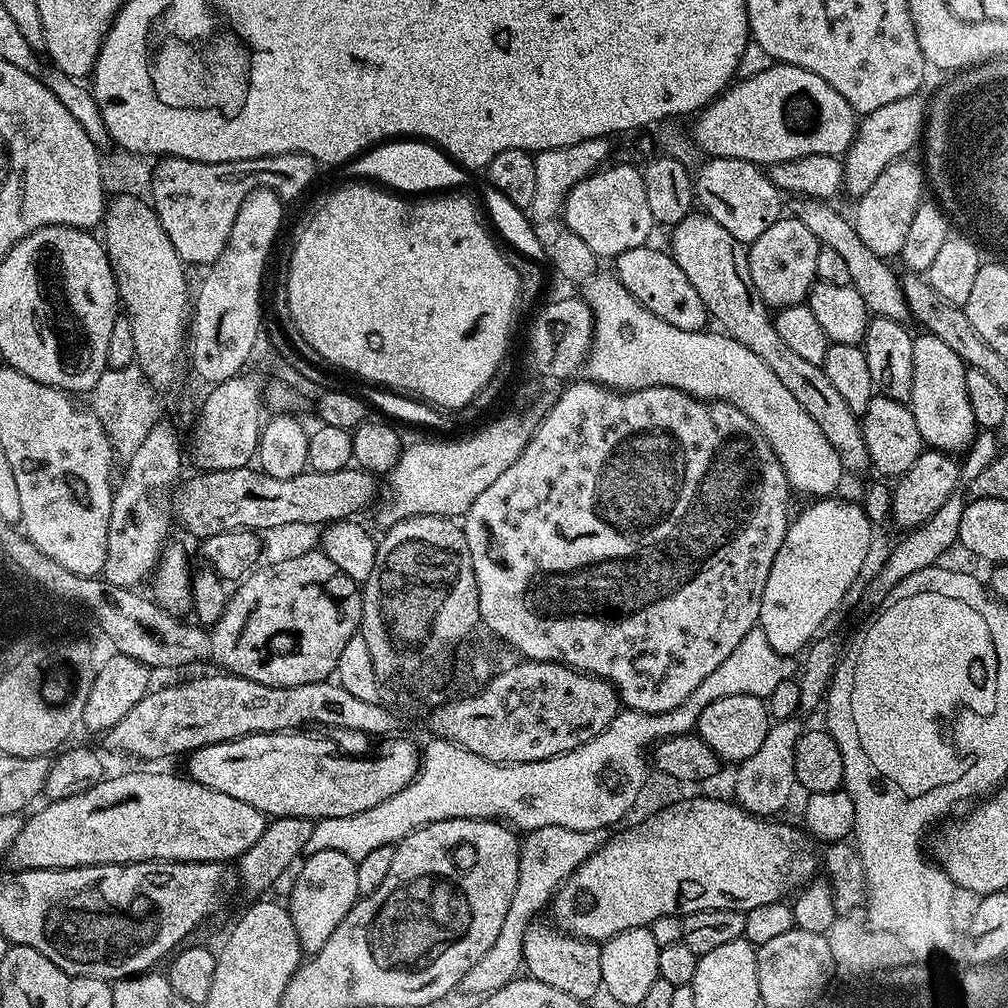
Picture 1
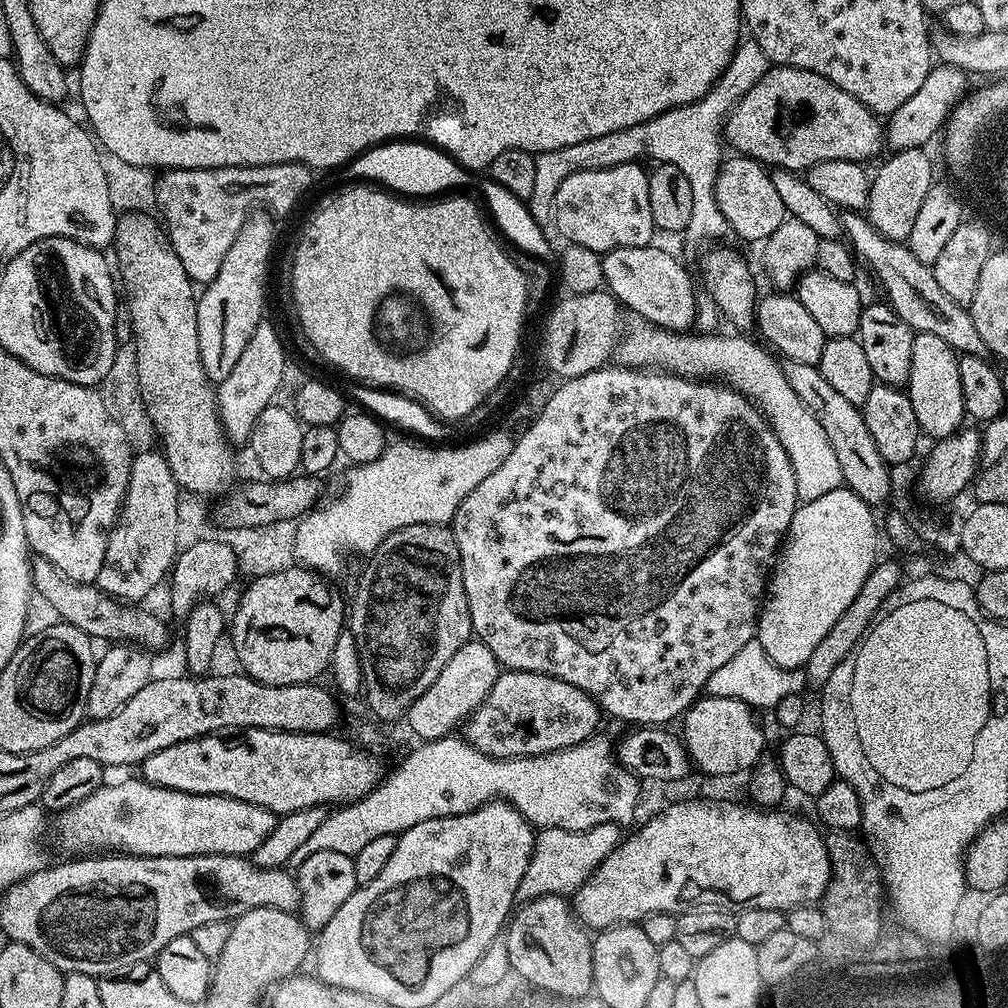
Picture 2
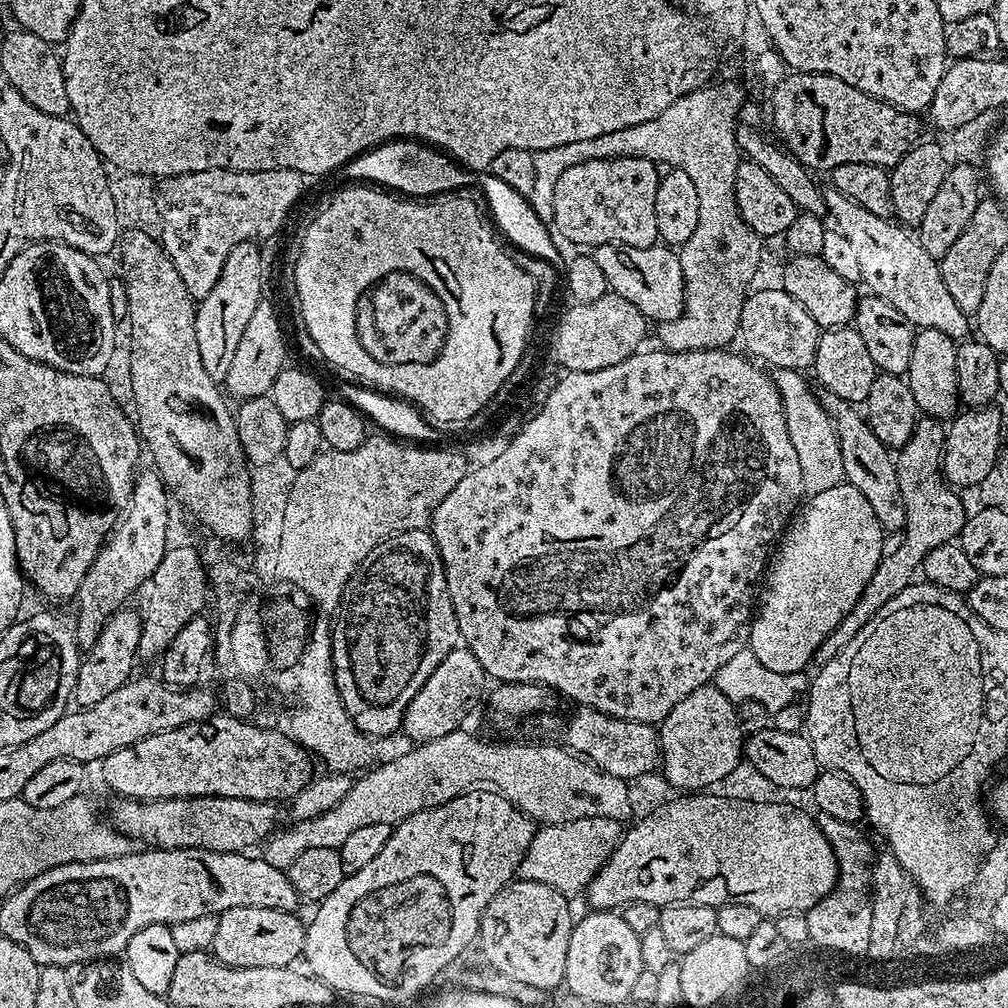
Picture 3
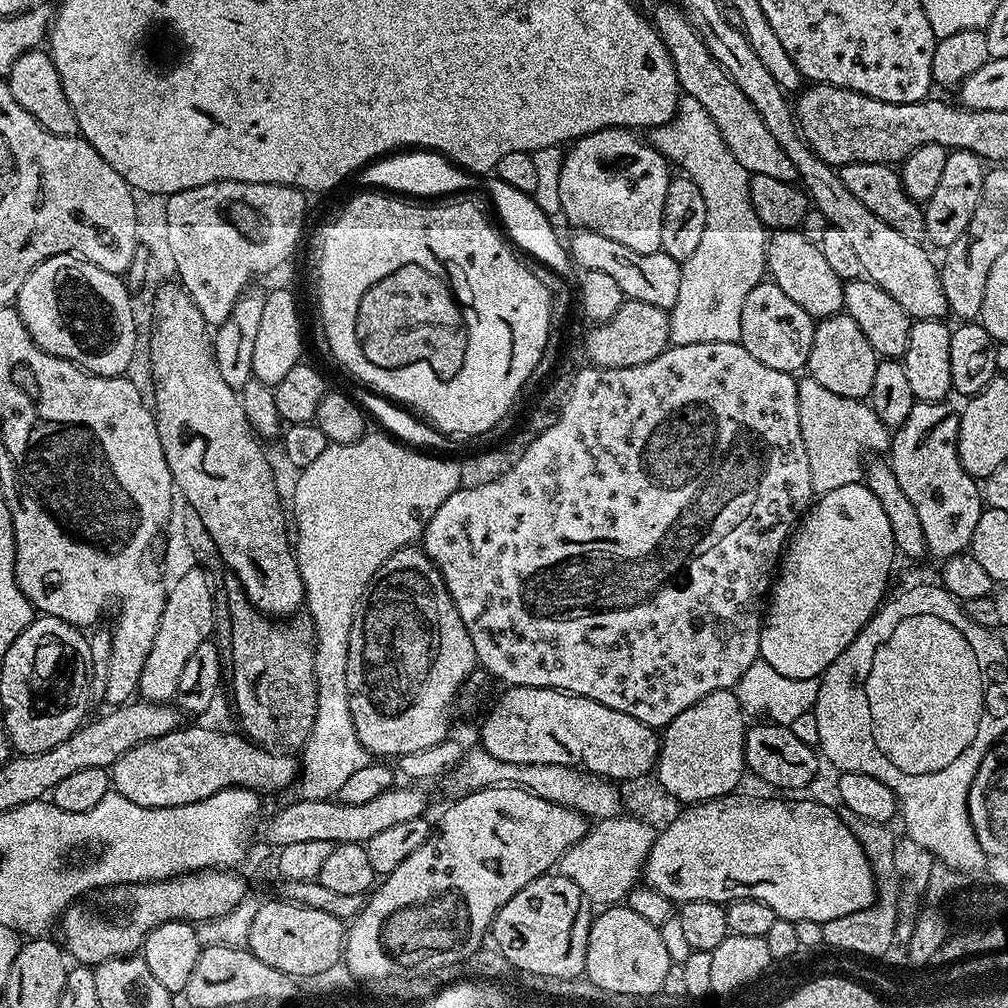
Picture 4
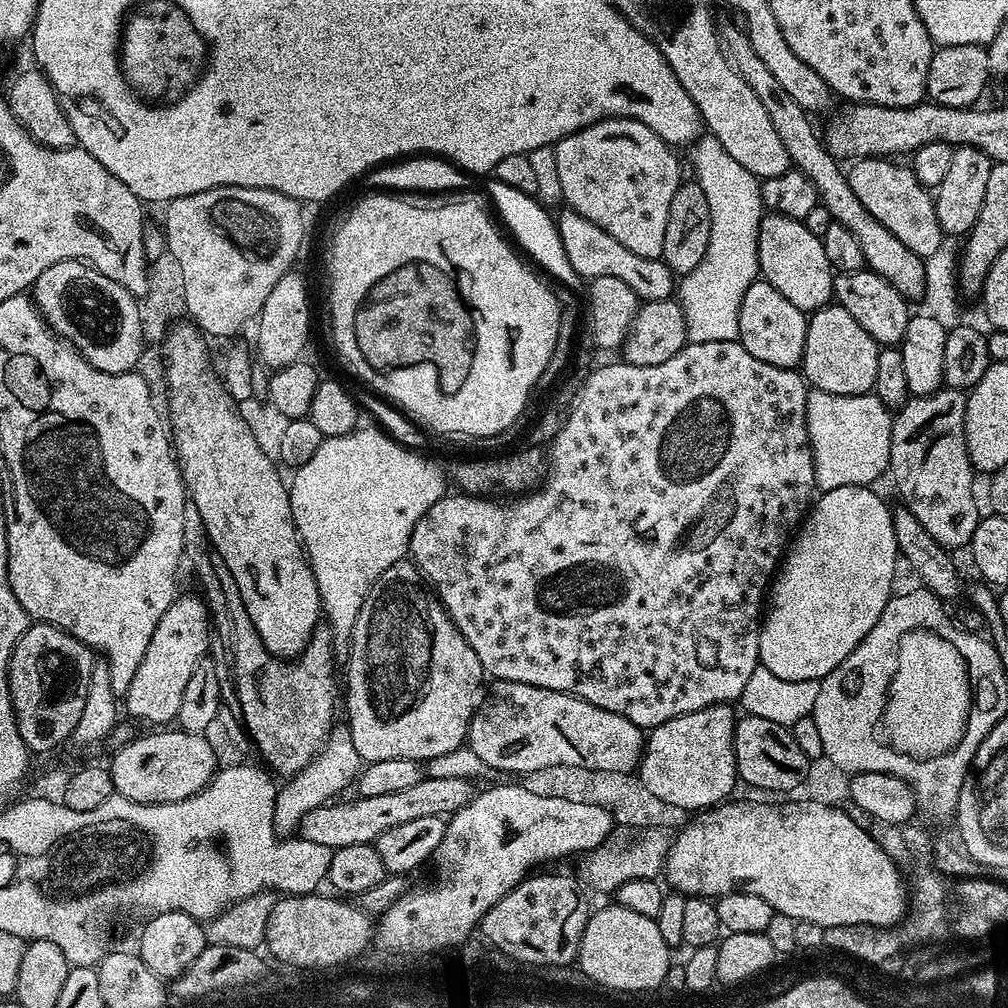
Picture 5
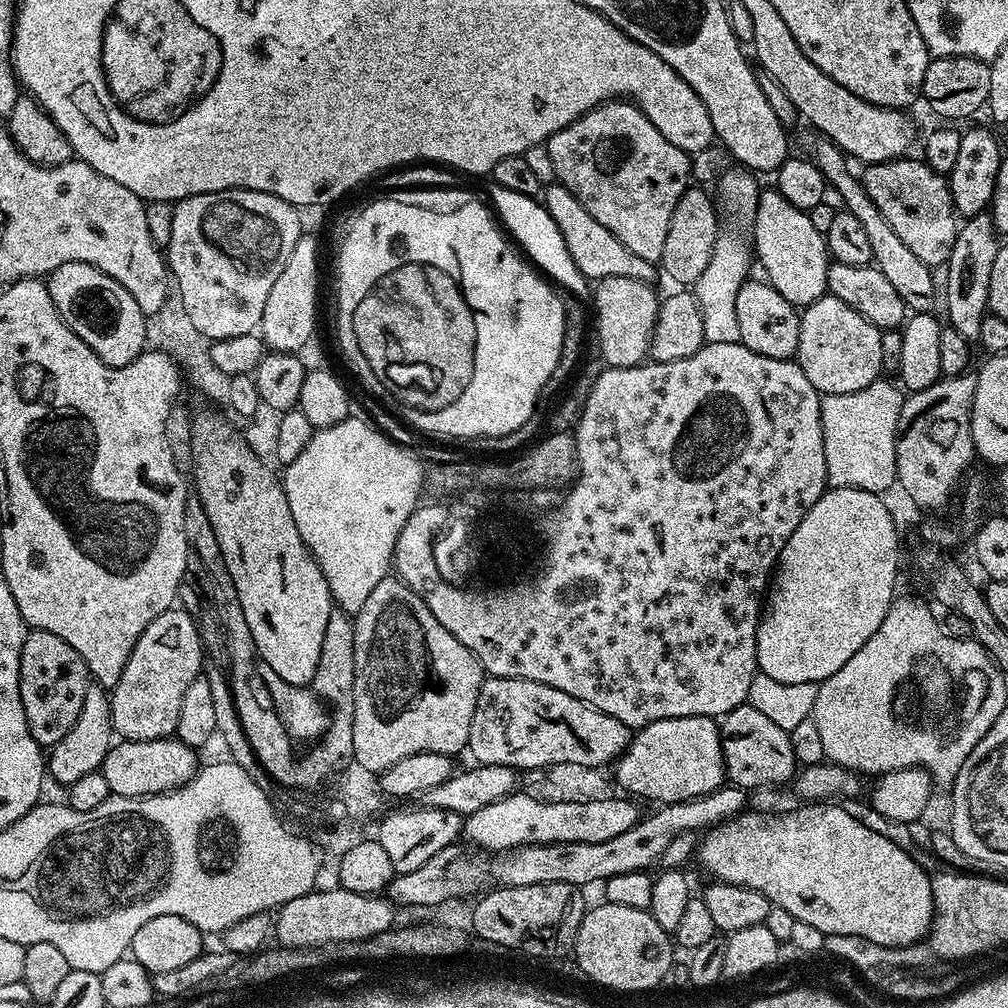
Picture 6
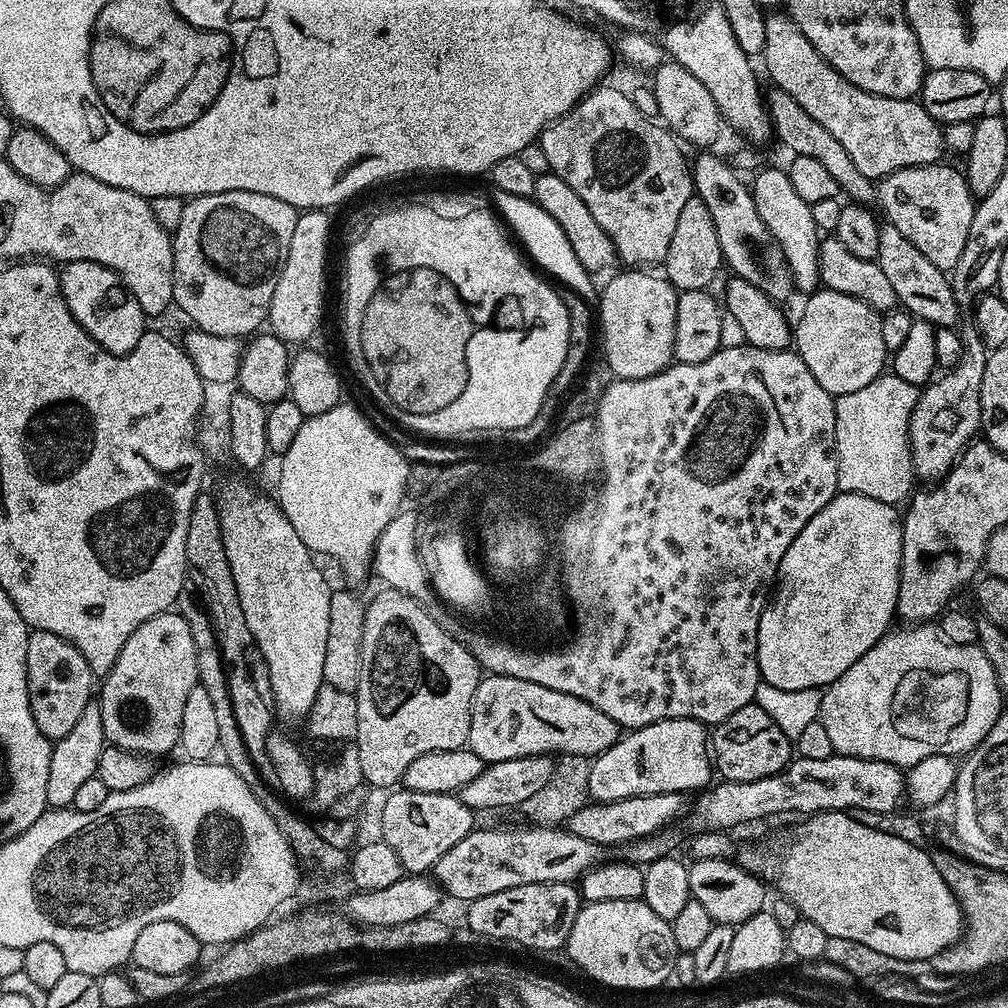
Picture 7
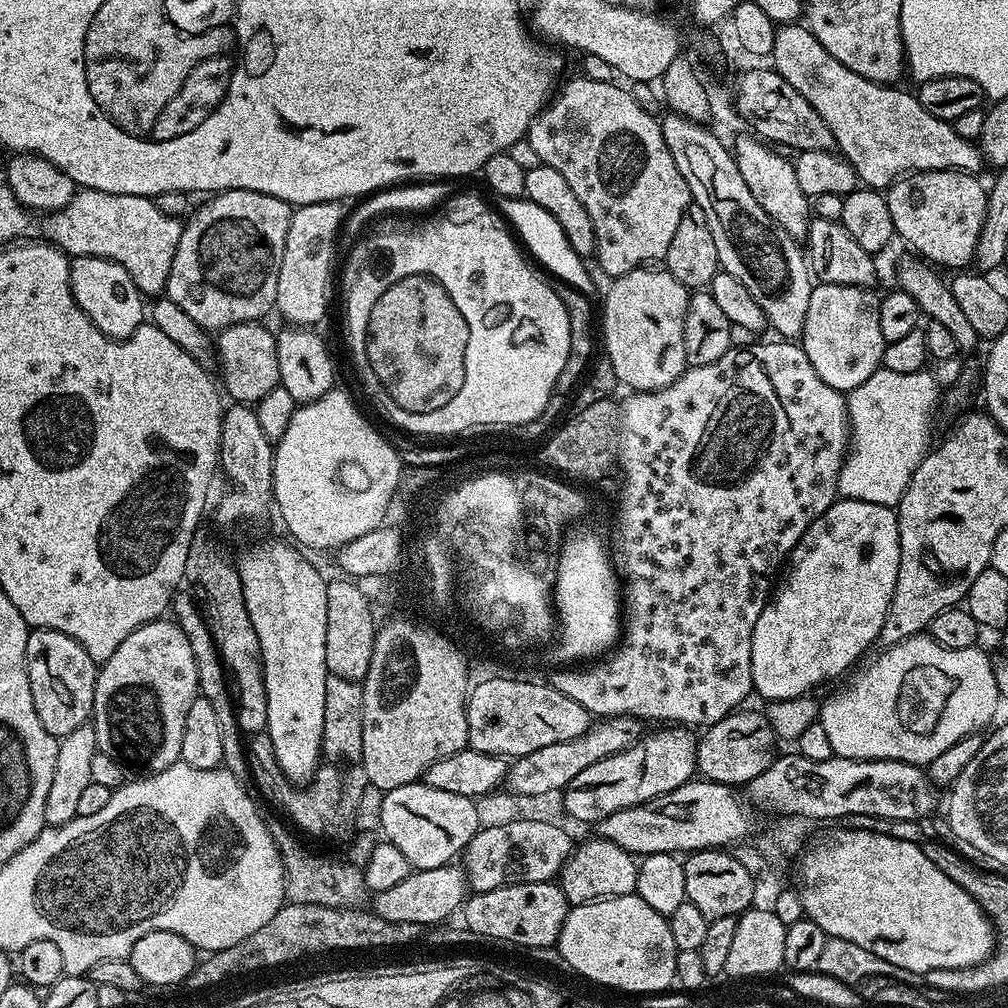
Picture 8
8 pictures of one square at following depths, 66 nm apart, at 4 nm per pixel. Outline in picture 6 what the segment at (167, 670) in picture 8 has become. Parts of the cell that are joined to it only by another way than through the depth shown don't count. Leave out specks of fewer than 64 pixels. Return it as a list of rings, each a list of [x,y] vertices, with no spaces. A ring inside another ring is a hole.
[[[173,606],[142,630],[122,678],[110,690],[112,730],[120,740],[167,740],[175,733],[182,697],[205,663],[200,632],[192,619],[193,613]]]

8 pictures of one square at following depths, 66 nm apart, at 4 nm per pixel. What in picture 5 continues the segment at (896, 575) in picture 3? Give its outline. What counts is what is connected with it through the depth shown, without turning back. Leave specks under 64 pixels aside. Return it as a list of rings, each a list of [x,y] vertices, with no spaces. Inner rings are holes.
[[[941,388],[928,396],[909,397],[893,415],[889,473],[893,476],[905,507],[926,527],[926,532],[943,548],[957,550],[967,547],[972,534],[982,519],[974,492],[975,468],[965,450],[965,402],[967,395],[961,389]]]

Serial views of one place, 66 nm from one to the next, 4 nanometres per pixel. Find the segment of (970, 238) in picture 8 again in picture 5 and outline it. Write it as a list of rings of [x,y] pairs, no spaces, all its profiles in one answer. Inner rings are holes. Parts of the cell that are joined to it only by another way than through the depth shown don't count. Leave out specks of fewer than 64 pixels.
[[[865,156],[857,159],[852,169],[847,169],[846,175],[850,190],[854,190],[854,198],[866,206],[866,210],[898,242],[902,242],[914,254],[921,258],[934,253],[939,244],[945,238],[944,231],[940,228],[938,214],[936,213],[936,201],[933,193],[921,184],[916,173],[912,171],[907,163],[897,162],[892,158],[881,158],[879,156]]]

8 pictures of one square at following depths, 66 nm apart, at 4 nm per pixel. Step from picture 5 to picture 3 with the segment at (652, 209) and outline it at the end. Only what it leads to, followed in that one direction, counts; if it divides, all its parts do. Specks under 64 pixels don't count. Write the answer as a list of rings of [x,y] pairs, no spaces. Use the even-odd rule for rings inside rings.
[[[622,160],[575,168],[554,186],[554,232],[573,249],[593,254],[601,248],[647,248],[657,239],[651,217],[653,173],[642,160]]]

